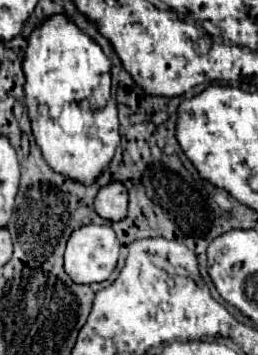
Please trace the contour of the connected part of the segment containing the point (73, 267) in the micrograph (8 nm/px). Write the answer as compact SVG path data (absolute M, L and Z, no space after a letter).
M85 225L73 231L65 249L65 273L79 285L91 285L107 281L113 273L119 257L119 241L109 225Z

